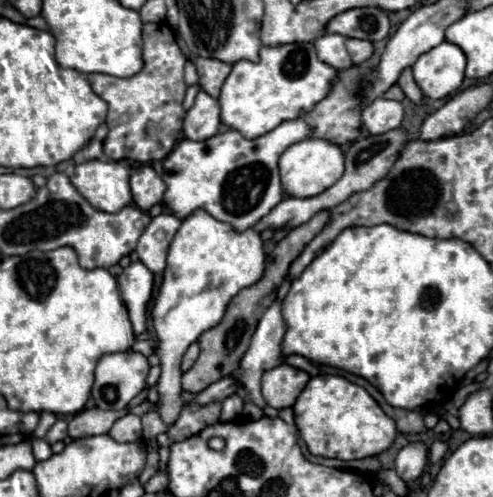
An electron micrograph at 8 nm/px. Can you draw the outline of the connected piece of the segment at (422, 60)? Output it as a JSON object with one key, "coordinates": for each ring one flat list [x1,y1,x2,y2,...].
{"coordinates":[[440,43,428,53,420,55,412,65,414,79,422,93,430,99,444,99,460,89,464,81,466,55,454,43]]}

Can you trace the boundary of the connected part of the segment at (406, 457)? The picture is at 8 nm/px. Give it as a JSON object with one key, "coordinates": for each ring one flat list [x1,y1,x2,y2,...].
{"coordinates":[[422,441,408,443,406,447,400,449,396,457,396,473,404,481,414,481,422,475,426,461,428,461,428,447]]}

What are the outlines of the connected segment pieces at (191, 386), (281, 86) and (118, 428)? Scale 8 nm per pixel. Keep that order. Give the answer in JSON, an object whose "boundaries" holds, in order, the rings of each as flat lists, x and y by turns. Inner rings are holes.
{"boundaries":[[[318,211,318,215,314,215,308,223,304,223,304,225,292,229,292,231,274,247,274,251,268,255,268,261,266,261,266,269,264,269,262,279,260,279,258,283,254,283,252,287,240,291,240,293,232,299,232,303,228,305,224,319,222,319,216,327,208,329,208,331,204,331,204,333,200,335,200,339,198,339,198,343,200,343,200,357,198,357,196,363,182,375,182,389,184,389,184,391,200,393,200,391,204,391,208,385,216,383,216,381,222,379,222,377,232,375,232,373,238,369,240,357,242,357,242,355,246,353,246,349,250,347,252,333,254,333,254,329,256,329,256,325,258,325,258,315,262,315,262,311,264,311,266,307,270,307,270,303,276,299,276,289,278,289,280,283,284,281,290,263,300,255,300,251,308,245,308,241,312,241,312,239,322,231,322,227,328,223,328,219,330,219,330,211]],[[292,43,280,47,262,47,260,61,238,61,232,65,220,91,222,123,240,131,246,139,256,139,282,121,298,119,322,101,336,79,336,69,322,63,312,43]],[[124,415,120,417,112,429,108,431,108,435,118,441,118,443,128,443,128,441,138,441,142,439,142,423,140,423,140,417,138,415]]]}

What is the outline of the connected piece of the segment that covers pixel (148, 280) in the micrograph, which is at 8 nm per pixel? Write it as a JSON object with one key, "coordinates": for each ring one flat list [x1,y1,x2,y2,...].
{"coordinates":[[130,263,118,277,122,299,128,307,134,335,146,331,146,303,152,297,152,271,142,263]]}

